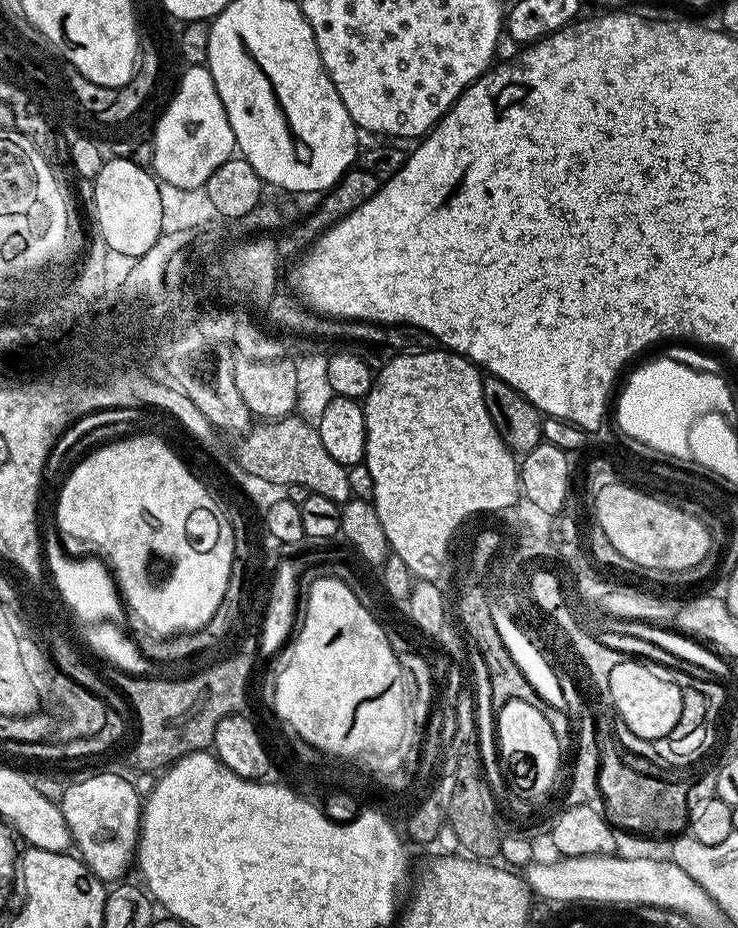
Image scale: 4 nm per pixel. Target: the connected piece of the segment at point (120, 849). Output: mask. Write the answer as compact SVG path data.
M96 772L85 780L76 780L72 785L69 783L59 806L66 818L75 851L84 865L99 880L123 881L128 867L131 864L133 867L137 859L140 843L142 796L136 793L135 786L116 772Z

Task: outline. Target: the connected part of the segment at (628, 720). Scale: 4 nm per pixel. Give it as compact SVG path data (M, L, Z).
M624 658L610 672L609 692L606 695L611 707L618 717L619 723L624 724L640 740L663 741L671 737L674 726L680 720L683 710L684 693L679 683L659 676L648 664L639 664L636 660Z

